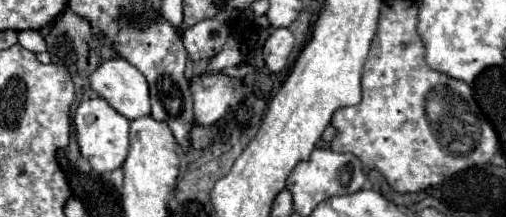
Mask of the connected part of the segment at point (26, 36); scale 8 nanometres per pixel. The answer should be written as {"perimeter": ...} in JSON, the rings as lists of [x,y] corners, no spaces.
{"perimeter":[[[21,31],[19,43],[29,51],[45,51],[45,39],[39,35],[39,31]]]}

